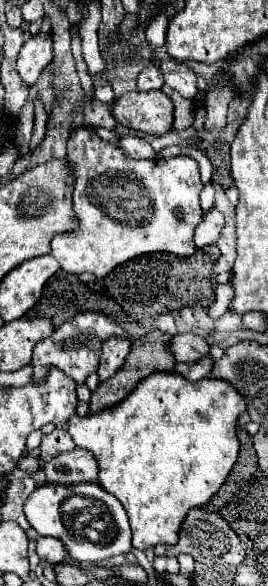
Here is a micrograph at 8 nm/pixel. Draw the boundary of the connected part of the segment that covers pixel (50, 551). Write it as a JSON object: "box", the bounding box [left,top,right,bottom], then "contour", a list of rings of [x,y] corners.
{"box":[36,538,68,564],"contour":[[[38,538],[36,552],[40,560],[48,564],[60,564],[68,560],[68,552],[64,552],[64,544],[60,544],[60,540],[56,538]]]}

